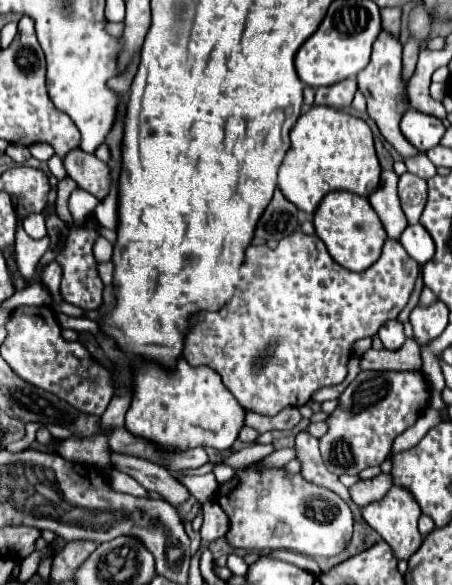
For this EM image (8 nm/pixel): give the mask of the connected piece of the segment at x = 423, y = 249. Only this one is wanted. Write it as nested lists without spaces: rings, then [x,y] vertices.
[[[421,223],[417,225],[409,225],[403,235],[401,235],[401,245],[405,247],[405,251],[419,263],[425,265],[435,251],[435,243],[431,239],[431,235],[425,231],[425,227],[421,227]]]

